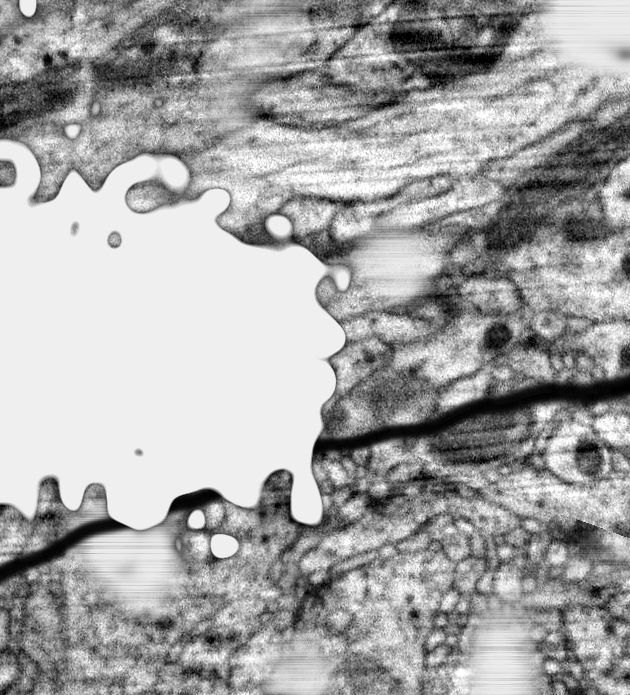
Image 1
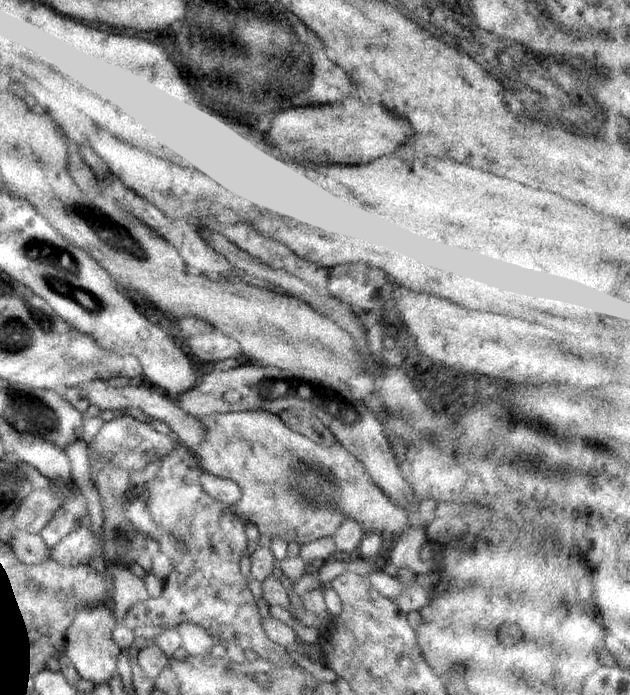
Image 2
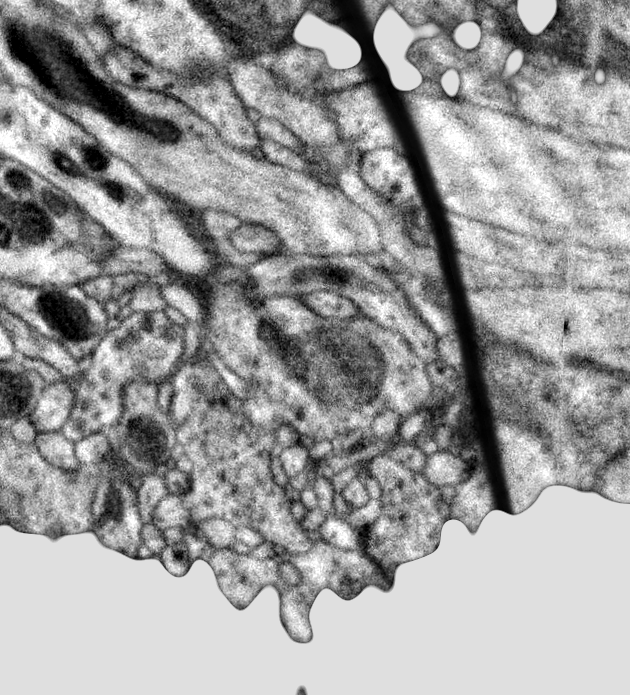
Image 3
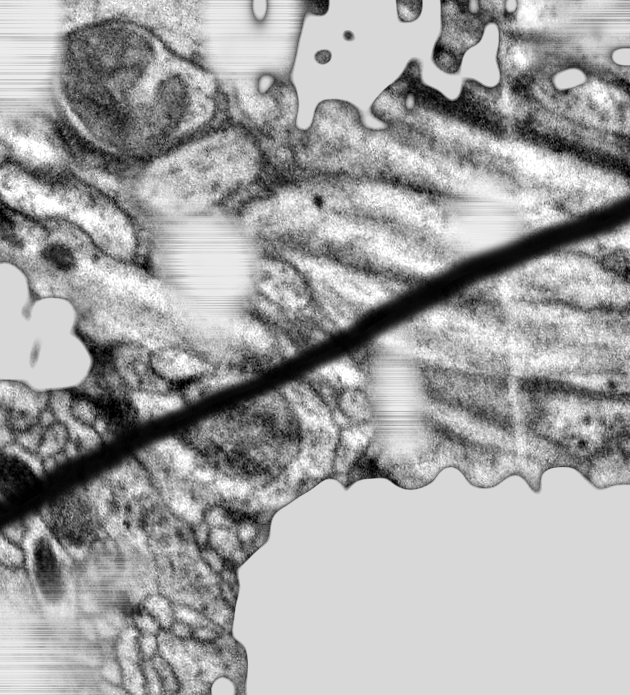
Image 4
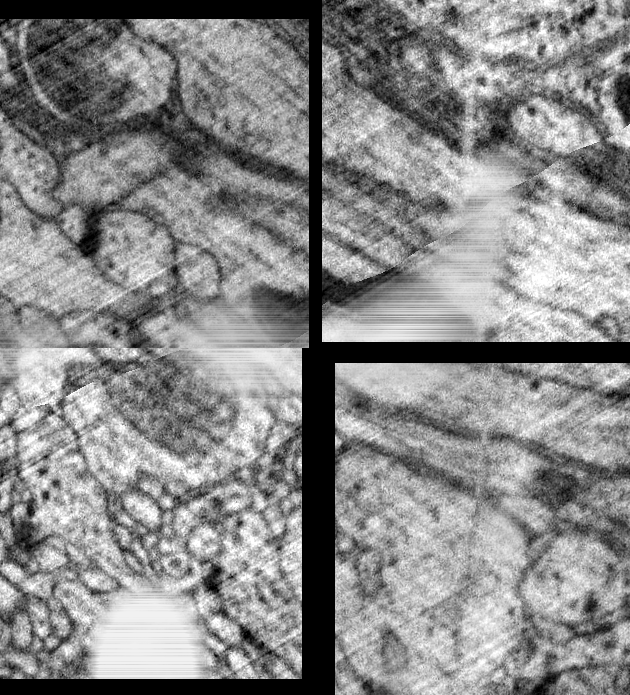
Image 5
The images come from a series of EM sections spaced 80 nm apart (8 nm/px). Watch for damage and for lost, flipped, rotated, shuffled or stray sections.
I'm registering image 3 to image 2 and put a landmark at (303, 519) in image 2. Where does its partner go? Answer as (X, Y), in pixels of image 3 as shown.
(338, 405)

